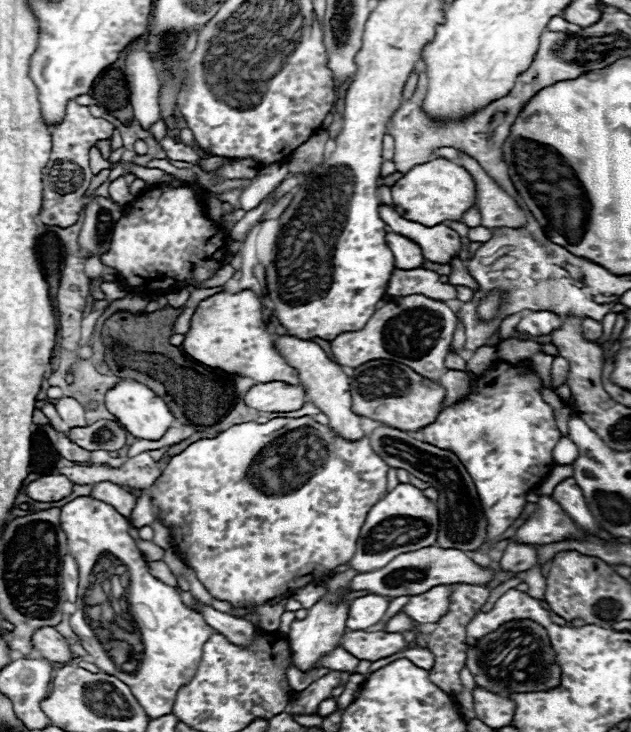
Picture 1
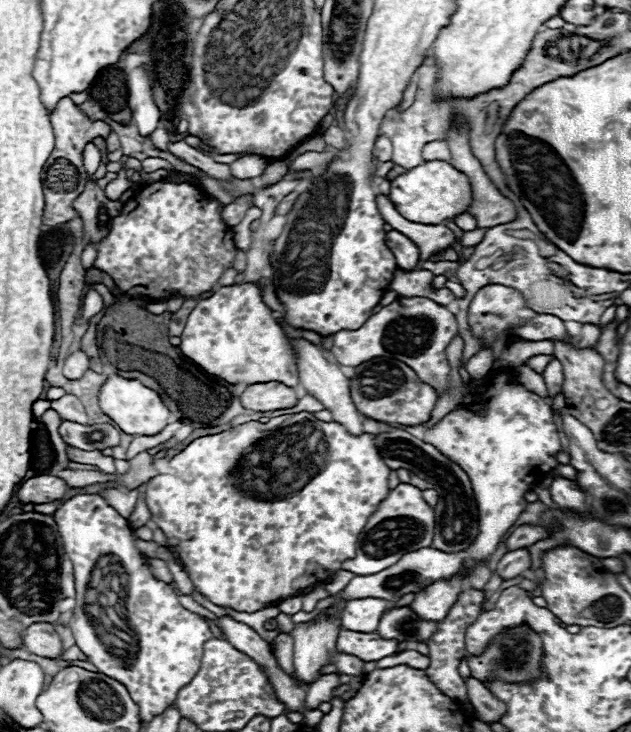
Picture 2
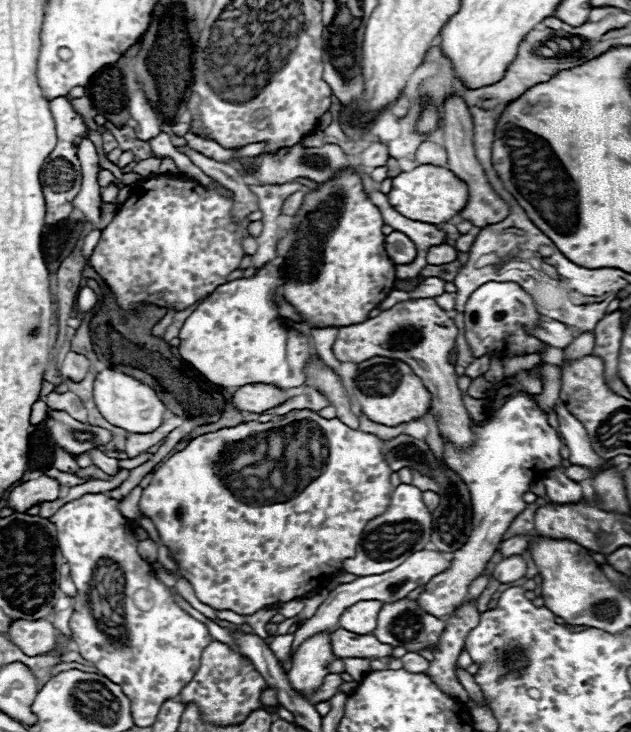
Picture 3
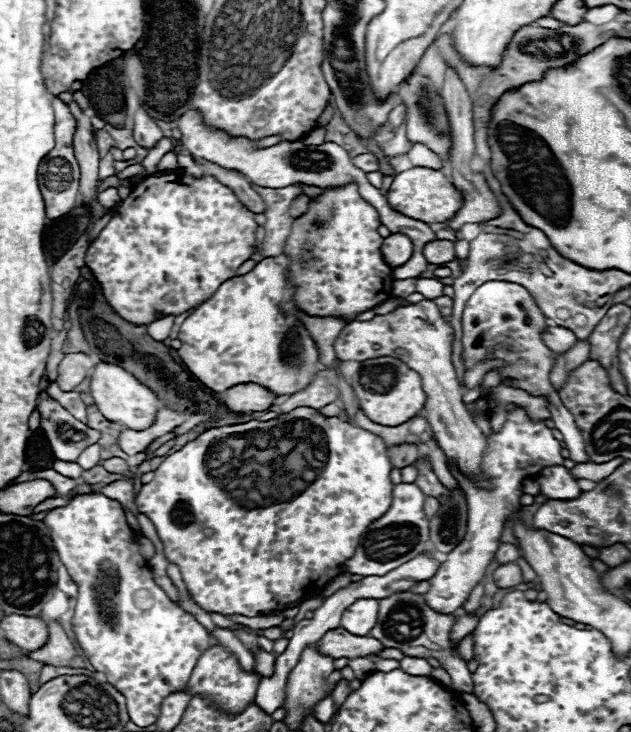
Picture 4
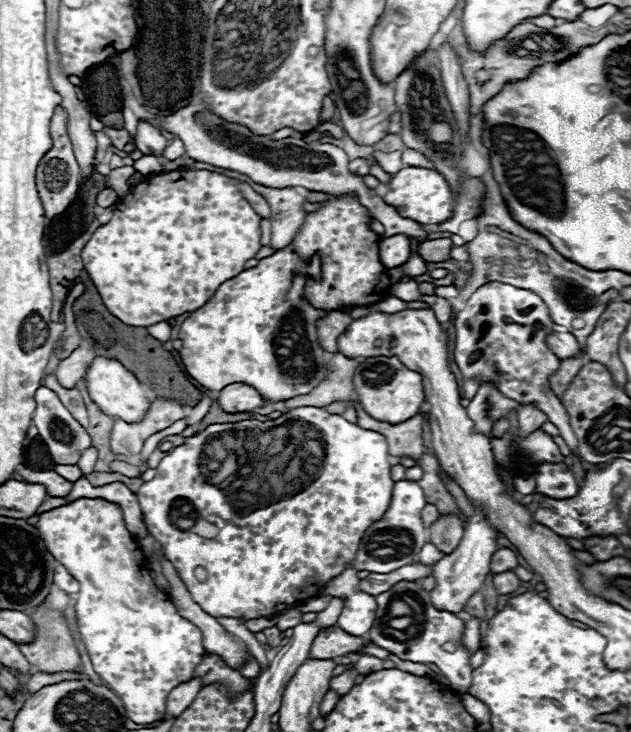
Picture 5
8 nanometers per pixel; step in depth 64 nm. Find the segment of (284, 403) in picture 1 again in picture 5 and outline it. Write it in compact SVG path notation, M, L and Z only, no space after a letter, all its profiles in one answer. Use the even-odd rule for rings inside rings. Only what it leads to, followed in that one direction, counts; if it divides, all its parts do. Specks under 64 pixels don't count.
M240 382L222 388L216 394L216 400L222 406L222 410L226 410L230 414L234 414L234 412L252 412L254 408L260 408L266 402L256 388L252 388L248 384L240 384Z

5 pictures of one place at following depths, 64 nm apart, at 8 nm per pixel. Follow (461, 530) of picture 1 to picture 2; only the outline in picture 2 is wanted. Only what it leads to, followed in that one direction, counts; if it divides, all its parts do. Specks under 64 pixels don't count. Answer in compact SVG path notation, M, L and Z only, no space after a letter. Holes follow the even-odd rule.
M392 428L390 432L382 432L374 436L376 450L384 458L384 462L392 468L406 468L418 478L432 482L440 494L438 506L434 506L436 512L436 528L434 528L434 548L440 548L444 552L460 552L466 550L478 536L478 504L474 498L474 490L470 484L468 474L452 462L448 456L444 456L438 448L432 444L426 444L414 436L410 436L406 430Z

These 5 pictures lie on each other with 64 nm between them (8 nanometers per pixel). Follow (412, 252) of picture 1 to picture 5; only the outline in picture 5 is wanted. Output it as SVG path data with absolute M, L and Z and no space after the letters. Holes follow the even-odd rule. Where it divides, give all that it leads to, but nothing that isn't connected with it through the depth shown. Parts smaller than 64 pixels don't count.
M404 234L388 236L388 238L380 240L378 252L380 252L380 260L386 268L402 266L410 258L410 238Z

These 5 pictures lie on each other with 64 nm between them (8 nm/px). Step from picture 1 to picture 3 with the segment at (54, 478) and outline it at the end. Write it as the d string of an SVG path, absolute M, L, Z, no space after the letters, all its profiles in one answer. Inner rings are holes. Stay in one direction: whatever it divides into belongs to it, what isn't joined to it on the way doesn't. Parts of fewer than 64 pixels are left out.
M40 476L36 480L28 480L16 486L8 496L8 506L14 508L16 512L26 512L30 506L52 502L58 496L60 496L58 480L50 476Z

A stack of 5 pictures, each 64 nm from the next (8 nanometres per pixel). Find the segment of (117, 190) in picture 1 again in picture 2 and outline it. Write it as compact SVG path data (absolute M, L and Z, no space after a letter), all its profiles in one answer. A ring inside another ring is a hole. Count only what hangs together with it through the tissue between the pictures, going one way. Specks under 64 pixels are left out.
M122 168L120 172L118 172L118 178L112 180L112 182L106 186L104 194L108 196L108 200L120 200L120 196L122 196L130 186L132 186L132 182L126 178L125 169Z

